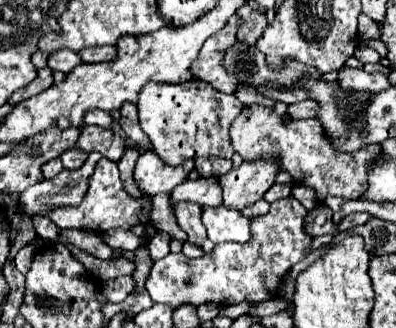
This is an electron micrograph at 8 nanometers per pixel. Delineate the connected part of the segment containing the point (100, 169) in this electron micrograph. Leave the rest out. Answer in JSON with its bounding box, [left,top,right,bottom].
[45,158,151,232]

